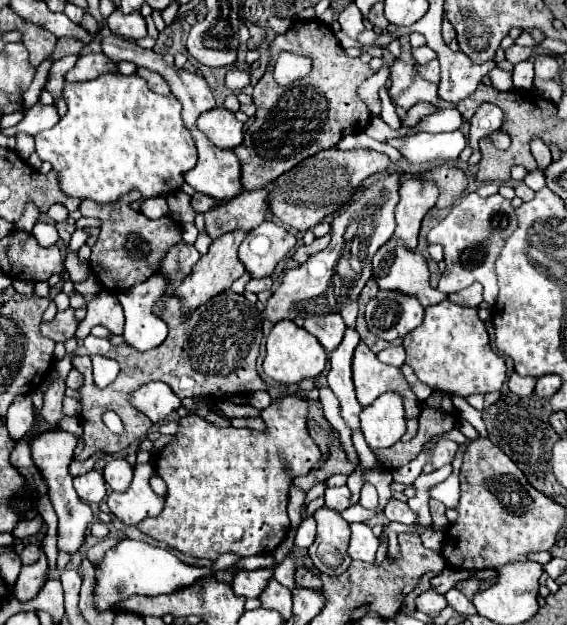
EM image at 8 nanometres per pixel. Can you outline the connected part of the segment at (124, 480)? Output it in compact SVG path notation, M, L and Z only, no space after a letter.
M113 457L107 461L105 471L103 471L105 481L109 483L109 487L117 493L123 493L129 489L131 479L133 479L133 467L131 463L127 463L125 457Z

